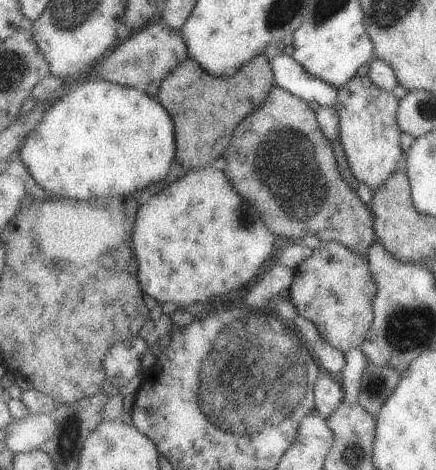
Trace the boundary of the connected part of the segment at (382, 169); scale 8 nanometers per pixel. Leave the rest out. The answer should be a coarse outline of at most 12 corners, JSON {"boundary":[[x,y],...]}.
{"boundary":[[368,75],[338,95],[349,170],[374,192],[401,167],[400,105]]}

